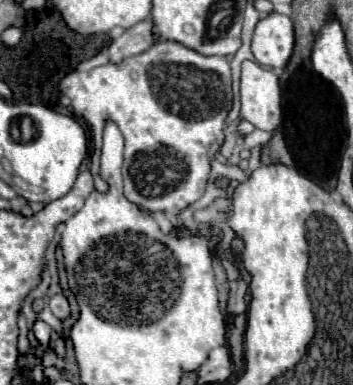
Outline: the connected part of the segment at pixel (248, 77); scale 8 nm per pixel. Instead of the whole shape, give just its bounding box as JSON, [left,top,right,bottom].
[241,60,281,132]

